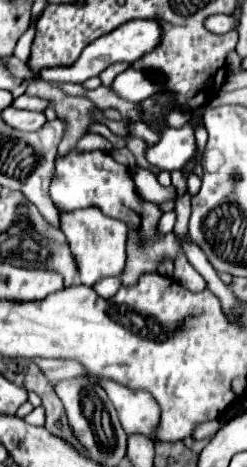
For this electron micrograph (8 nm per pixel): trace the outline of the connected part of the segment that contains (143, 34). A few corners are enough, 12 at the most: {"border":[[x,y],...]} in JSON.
{"border":[[132,20],[98,38],[76,64],[44,68],[50,82],[98,76],[134,62],[162,40],[156,20]]}

